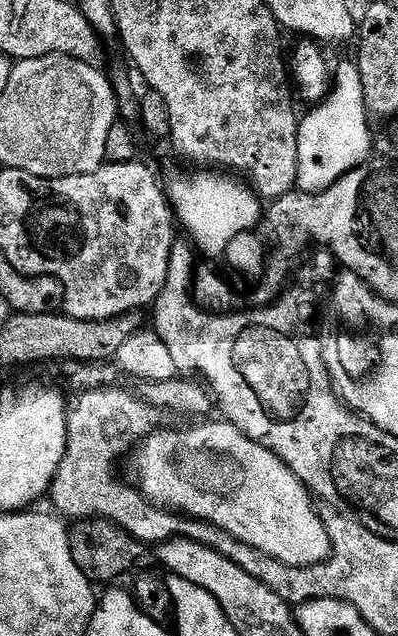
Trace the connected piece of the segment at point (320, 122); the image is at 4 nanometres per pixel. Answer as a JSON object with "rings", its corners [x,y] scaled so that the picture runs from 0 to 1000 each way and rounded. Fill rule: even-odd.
{"rings":[[[884,119],[844,123],[822,151],[789,164],[769,184],[754,186],[746,198],[746,285],[744,296],[761,303],[812,303],[847,286],[864,272],[879,272],[902,259],[930,252],[927,241],[940,239],[937,215],[927,209],[927,187],[917,181],[917,157],[907,140]]]}

